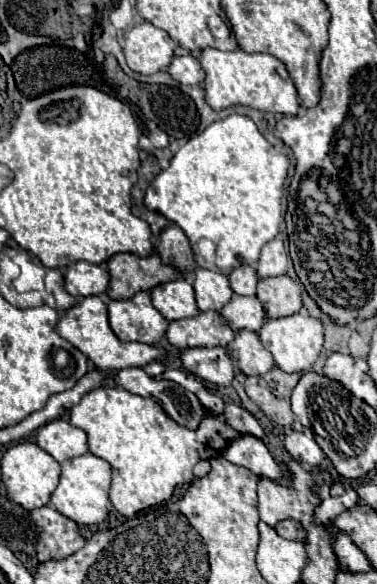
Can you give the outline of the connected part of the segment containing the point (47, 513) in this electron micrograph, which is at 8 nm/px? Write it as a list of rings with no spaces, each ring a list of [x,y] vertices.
[[[42,506],[30,512],[30,520],[40,528],[38,560],[66,558],[84,546],[78,524],[50,506]]]

